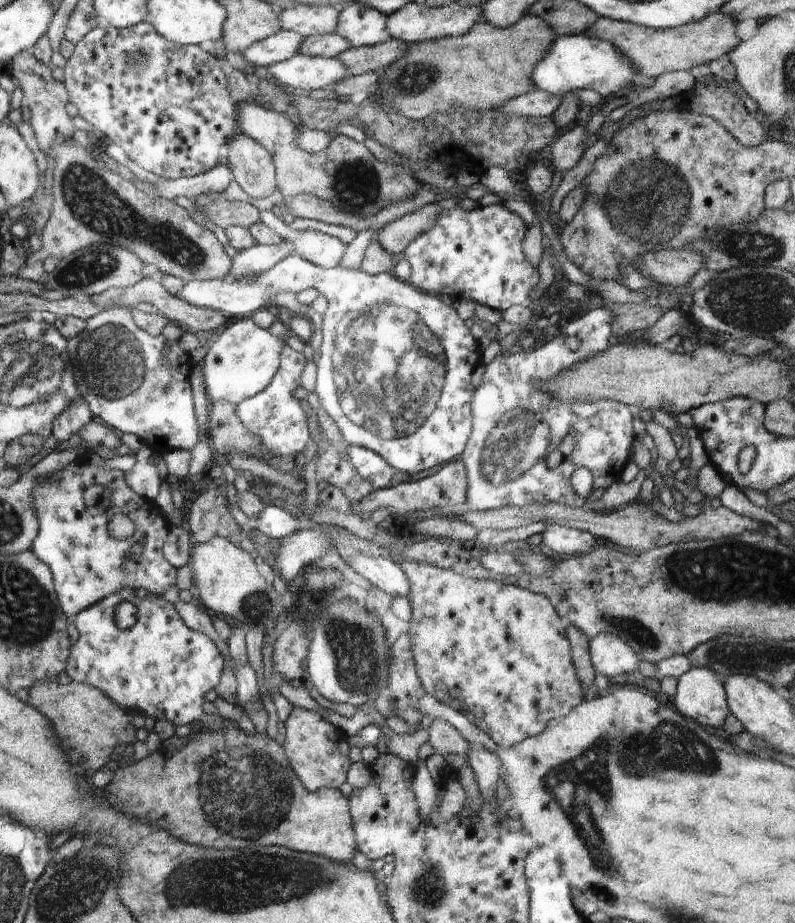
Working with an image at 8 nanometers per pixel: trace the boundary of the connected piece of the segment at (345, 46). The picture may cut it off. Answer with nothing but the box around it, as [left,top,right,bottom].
[299,32,352,58]

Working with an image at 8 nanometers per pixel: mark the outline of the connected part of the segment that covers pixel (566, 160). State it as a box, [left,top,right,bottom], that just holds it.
[553,126,594,172]

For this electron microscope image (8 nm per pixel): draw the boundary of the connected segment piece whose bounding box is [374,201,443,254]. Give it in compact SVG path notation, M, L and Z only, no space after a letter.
M437 201L403 216L376 232L376 239L392 254L401 254L421 234L428 232L443 213Z

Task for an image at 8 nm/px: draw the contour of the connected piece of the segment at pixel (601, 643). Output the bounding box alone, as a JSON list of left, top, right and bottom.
[589,633,640,678]

